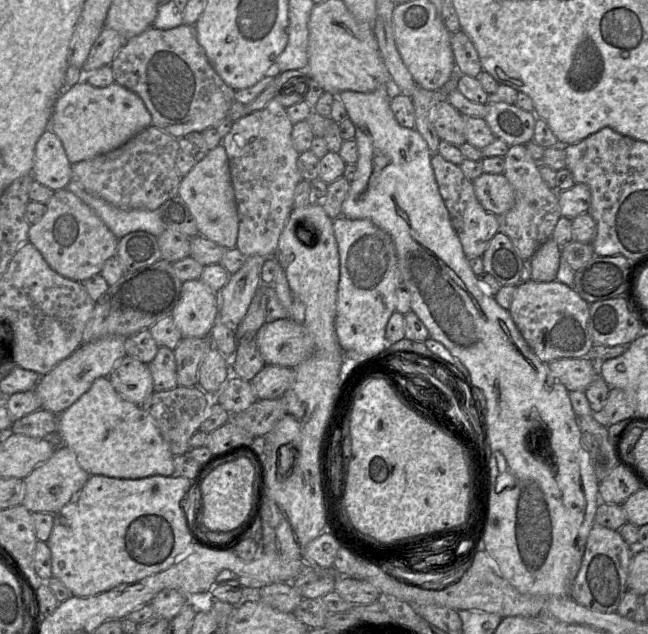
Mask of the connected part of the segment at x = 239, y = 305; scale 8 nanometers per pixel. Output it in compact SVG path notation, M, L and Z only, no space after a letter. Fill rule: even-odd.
M254 255L245 259L244 265L230 278L218 292L218 320L232 329L236 329L260 286L261 269L266 257Z

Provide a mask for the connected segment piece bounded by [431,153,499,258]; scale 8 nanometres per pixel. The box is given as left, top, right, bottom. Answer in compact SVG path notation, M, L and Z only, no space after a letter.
M436 153L431 157L431 166L439 192L449 212L452 225L460 239L466 257L482 257L491 239L499 231L499 217L485 210L480 204L472 181L464 176L458 165L445 160L439 153Z

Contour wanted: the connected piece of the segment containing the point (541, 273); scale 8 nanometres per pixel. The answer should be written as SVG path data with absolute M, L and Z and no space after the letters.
M550 237L530 259L531 280L552 282L556 280L561 259L561 247Z

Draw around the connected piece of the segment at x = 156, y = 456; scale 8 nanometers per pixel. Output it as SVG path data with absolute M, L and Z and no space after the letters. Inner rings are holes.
M108 377L97 378L87 392L58 415L57 433L61 444L75 453L78 464L89 475L142 479L175 474L174 455L156 422L141 406L123 399Z

